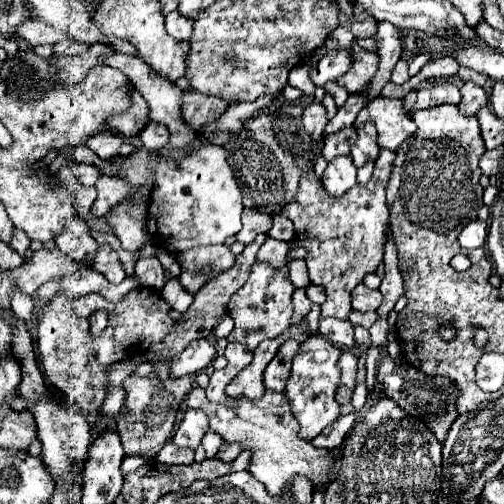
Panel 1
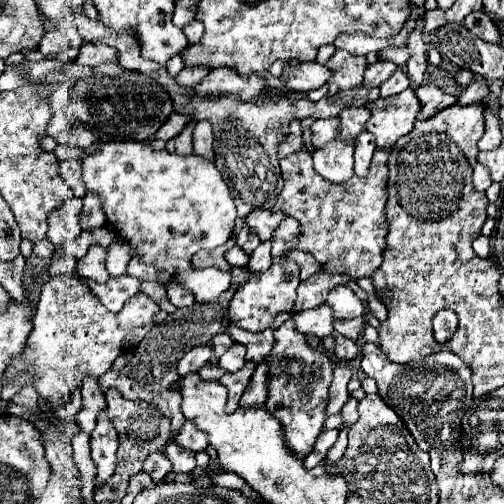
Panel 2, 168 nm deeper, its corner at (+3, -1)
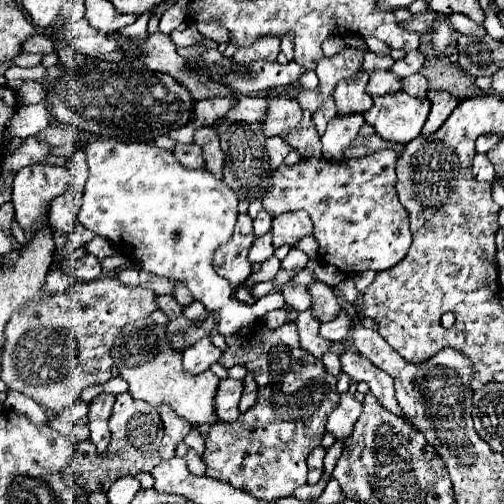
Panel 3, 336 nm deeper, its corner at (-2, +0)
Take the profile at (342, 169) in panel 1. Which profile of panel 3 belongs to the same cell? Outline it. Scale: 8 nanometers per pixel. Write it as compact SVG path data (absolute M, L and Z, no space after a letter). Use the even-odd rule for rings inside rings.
M357 113L355 115L337 115L333 121L329 121L327 131L321 137L325 157L333 161L341 161L343 151L353 143L363 123L365 123L363 115L357 115Z

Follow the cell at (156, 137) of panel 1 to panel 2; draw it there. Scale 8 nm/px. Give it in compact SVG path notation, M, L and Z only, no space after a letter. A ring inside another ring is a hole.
M172 112L172 114L168 116L168 120L164 122L164 126L160 126L160 130L156 132L156 138L158 138L158 140L170 140L170 138L178 136L178 132L186 126L186 122L188 122L188 116Z

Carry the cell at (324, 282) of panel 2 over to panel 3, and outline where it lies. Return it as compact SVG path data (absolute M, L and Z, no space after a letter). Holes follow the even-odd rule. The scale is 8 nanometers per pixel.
M301 271L297 273L297 277L293 277L293 281L289 281L289 285L285 285L285 289L281 289L281 295L285 297L285 303L291 305L297 311L305 311L311 307L311 295L307 293L307 285L315 281L311 277L309 271Z

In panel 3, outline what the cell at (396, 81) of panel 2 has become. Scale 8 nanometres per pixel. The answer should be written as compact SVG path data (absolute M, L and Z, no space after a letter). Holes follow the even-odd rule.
M375 71L371 73L371 79L367 83L367 93L371 97L381 97L389 93L397 93L401 89L401 83L397 81L397 75L391 71Z

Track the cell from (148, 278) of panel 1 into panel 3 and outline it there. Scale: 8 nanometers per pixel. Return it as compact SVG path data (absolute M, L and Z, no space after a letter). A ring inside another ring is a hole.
M159 295L157 305L169 317L169 321L175 321L181 317L181 305L175 301L173 295Z

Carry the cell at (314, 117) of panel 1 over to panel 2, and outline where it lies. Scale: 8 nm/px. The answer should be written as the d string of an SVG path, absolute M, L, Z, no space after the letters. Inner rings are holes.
M292 120L290 122L290 134L286 138L286 142L282 142L278 146L278 156L284 158L288 154L294 154L294 152L300 152L304 150L304 140L302 140L302 126L300 126L300 120Z

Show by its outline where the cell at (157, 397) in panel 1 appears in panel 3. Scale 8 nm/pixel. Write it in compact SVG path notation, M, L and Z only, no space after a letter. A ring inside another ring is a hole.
M121 393L117 395L117 401L113 405L109 427L113 435L109 449L105 449L103 455L95 453L95 445L89 439L85 440L77 445L73 457L67 461L63 469L63 475L67 479L73 473L75 483L87 489L89 493L101 489L107 491L115 479L125 475L137 475L139 471L151 471L155 465L161 463L157 447L163 437L163 423L157 407L151 407L145 401L135 401L129 393Z

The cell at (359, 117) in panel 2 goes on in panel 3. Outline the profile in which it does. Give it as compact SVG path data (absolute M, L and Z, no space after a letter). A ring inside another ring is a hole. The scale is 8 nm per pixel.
M359 71L357 77L351 77L349 81L339 81L337 89L333 91L333 99L337 103L337 113L365 113L371 109L373 101L365 93L365 85L369 81L369 73Z

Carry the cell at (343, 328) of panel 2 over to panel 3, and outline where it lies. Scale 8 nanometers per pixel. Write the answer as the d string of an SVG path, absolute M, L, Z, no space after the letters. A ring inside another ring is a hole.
M342 311L329 323L323 323L319 333L321 333L321 337L325 337L329 341L341 341L349 335L349 329L351 329L351 321L347 314Z

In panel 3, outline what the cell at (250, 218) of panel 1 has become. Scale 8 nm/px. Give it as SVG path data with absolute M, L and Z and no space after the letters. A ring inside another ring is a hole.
M305 211L285 213L273 219L273 245L295 247L303 237L313 235L313 223Z

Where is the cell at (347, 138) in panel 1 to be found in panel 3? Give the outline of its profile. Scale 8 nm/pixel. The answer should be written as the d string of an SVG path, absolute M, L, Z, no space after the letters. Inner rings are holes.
M333 99L325 101L325 105L321 105L321 109L317 109L317 111L313 113L313 121L315 121L315 127L317 127L319 135L325 133L327 123L329 123L335 115L337 115L337 107L335 107L335 101L333 101Z

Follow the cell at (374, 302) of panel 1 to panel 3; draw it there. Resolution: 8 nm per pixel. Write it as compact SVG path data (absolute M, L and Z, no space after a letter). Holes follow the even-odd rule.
M313 281L313 285L309 285L309 293L313 295L311 313L313 313L313 317L317 317L317 321L327 323L341 311L337 297L333 295L329 285L325 285L321 281Z

